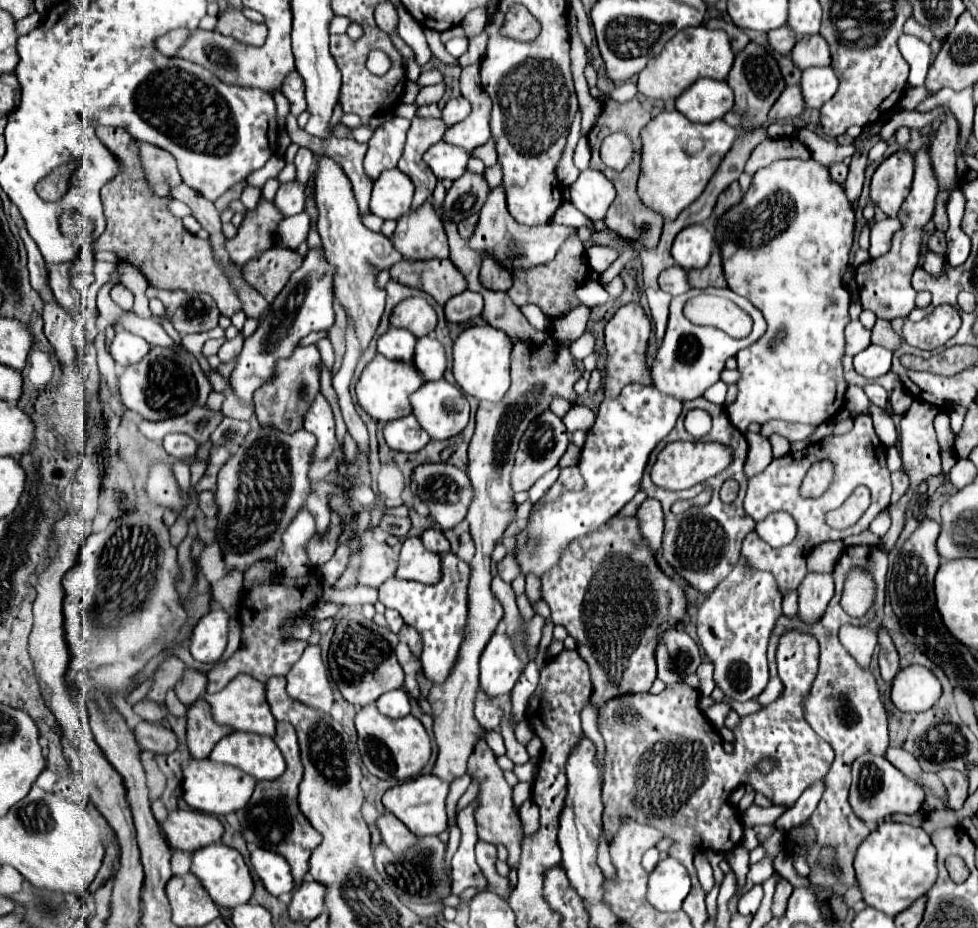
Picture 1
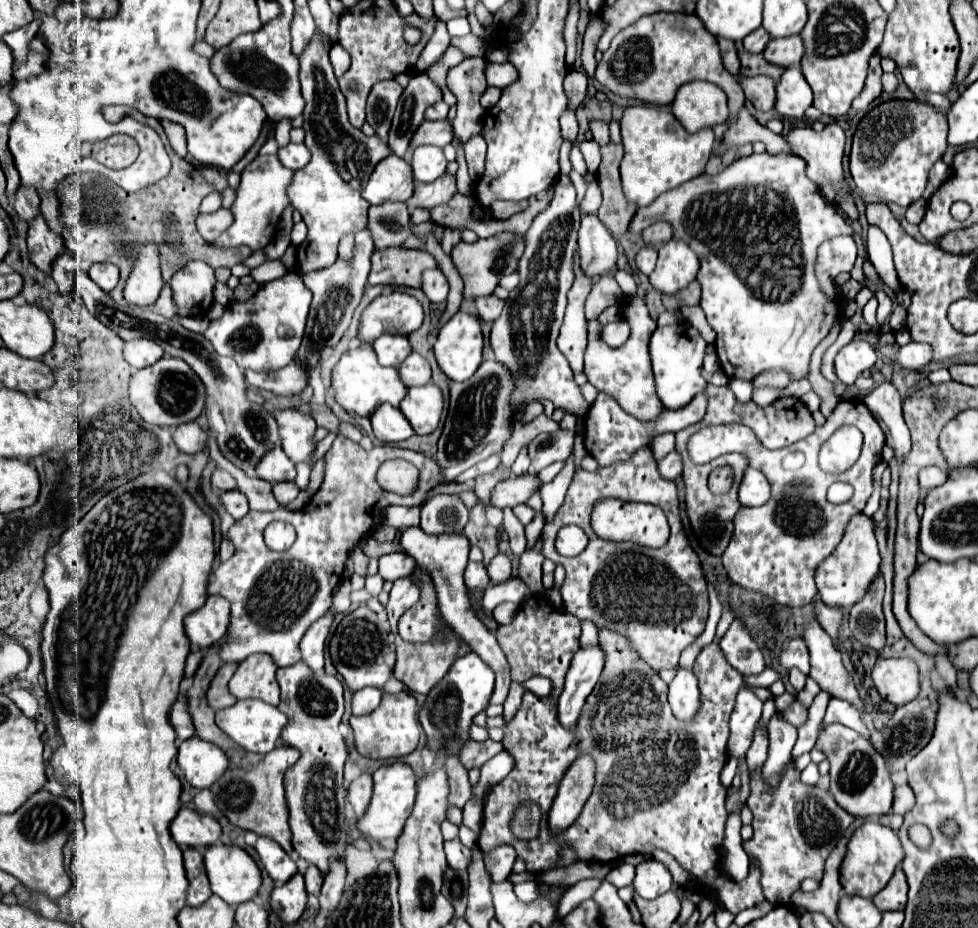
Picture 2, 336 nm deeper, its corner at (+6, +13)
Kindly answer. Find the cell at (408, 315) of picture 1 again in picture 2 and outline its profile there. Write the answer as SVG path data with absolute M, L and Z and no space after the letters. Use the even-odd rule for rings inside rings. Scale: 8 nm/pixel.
M398 290L392 294L382 294L364 308L358 338L364 344L372 344L386 332L408 336L420 328L422 318L422 306L414 296Z

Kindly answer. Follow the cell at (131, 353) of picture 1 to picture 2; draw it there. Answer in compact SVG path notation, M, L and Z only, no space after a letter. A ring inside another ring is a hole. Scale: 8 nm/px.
M136 338L124 344L124 358L134 368L146 368L156 364L164 356L164 350L150 338Z

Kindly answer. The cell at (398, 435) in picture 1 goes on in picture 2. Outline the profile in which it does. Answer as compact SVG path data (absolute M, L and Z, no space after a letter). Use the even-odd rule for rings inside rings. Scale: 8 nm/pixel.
M382 404L374 414L372 414L372 428L374 428L374 436L386 444L392 442L400 442L410 438L412 426L408 424L408 420L404 418L404 414L390 406L390 404Z

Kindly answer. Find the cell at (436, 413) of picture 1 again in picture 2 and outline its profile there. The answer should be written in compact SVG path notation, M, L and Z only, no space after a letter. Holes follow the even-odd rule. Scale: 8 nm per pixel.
M436 384L410 388L406 398L400 402L402 414L408 418L410 426L416 434L432 434L440 422L440 414L444 408L442 392Z

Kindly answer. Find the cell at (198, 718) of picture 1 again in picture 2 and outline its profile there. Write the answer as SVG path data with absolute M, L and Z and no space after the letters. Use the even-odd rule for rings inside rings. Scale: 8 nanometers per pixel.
M232 662L220 666L220 670L214 676L214 680L210 684L210 690L208 690L208 704L212 708L220 710L220 708L228 708L228 706L232 706L236 702L236 698L228 690L228 680L236 672L236 668L238 668L238 664L232 664Z

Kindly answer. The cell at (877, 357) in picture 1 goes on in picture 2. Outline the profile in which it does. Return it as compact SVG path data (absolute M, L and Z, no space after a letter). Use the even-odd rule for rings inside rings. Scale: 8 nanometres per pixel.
M852 340L838 352L834 370L842 384L852 386L864 370L870 370L874 366L874 362L876 352L866 340Z

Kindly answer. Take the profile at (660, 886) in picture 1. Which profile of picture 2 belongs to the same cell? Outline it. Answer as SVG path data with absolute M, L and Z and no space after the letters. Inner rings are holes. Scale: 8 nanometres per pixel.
M650 858L650 860L644 860L636 866L634 890L638 896L642 896L646 900L658 898L660 894L668 892L672 888L672 884L674 884L672 876L662 862Z

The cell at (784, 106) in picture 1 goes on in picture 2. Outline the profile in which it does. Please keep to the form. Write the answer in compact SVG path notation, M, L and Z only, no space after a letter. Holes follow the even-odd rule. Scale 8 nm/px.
M754 76L754 78L746 78L742 80L742 88L746 98L754 104L756 110L766 112L774 108L776 102L776 84L772 78L768 76Z

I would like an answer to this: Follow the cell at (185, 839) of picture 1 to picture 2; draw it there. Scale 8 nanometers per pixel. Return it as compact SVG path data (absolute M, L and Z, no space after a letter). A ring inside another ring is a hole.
M182 808L170 826L172 838L178 844L192 848L212 846L220 838L220 824L210 814L200 814L190 808Z

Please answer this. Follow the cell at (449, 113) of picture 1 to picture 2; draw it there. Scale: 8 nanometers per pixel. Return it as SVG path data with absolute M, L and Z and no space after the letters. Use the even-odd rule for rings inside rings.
M440 100L440 102L432 104L432 106L426 110L426 120L444 120L446 114L448 114L448 110L450 110L450 106L444 104L444 100Z

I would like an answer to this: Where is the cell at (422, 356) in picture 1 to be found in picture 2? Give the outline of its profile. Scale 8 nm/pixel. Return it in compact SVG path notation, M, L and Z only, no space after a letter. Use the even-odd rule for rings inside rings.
M412 352L404 364L400 366L400 380L406 388L414 388L414 386L424 386L430 382L430 364L418 354Z

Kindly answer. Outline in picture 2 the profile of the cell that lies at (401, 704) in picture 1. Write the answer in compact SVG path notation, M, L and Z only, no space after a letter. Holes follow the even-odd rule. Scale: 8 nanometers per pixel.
M364 688L354 692L352 698L352 714L362 716L362 714L370 714L374 708L378 708L380 700L382 700L382 690L378 688Z

